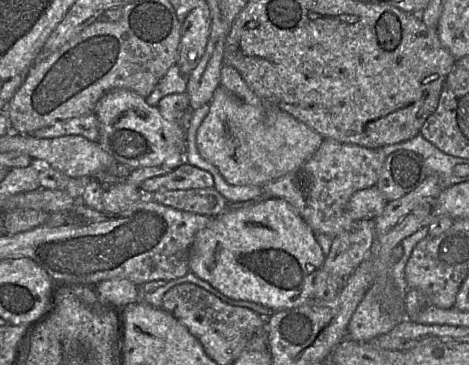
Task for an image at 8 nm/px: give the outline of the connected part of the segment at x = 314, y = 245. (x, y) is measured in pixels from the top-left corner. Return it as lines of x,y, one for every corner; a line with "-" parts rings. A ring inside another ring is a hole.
265,198
241,208
226,208
201,229
189,251
189,269
225,296
263,305
273,311
295,308
313,298
313,282
325,255
313,229
284,199

